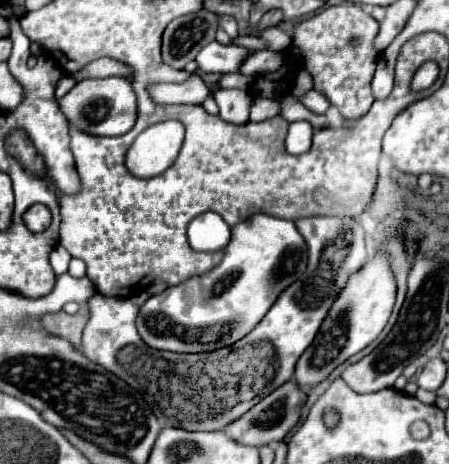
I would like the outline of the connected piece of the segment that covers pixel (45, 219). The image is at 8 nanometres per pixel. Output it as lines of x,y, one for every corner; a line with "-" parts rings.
37,203
25,211
23,221
25,221
25,227
29,227
29,231
33,231
33,233
45,231
45,227
49,227
49,223
51,223
51,213
47,211
45,205

